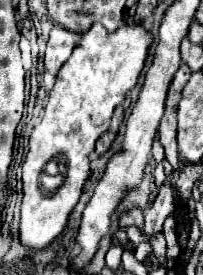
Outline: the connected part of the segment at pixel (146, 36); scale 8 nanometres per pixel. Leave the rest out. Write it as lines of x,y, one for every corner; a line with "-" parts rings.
93,24
83,34
81,44
73,50
71,58
59,70
55,86
49,92
49,104
45,106
45,116
29,136
29,152
21,166
23,168
23,202
21,202
19,240
25,248
45,250
53,240
57,240
65,232
69,214
79,202
83,194
83,184
91,174
89,154
95,148
97,138
109,128
115,106
121,104
125,100
125,94
137,84
151,40
153,40
151,34
143,26
121,26
113,34
109,34
101,24

